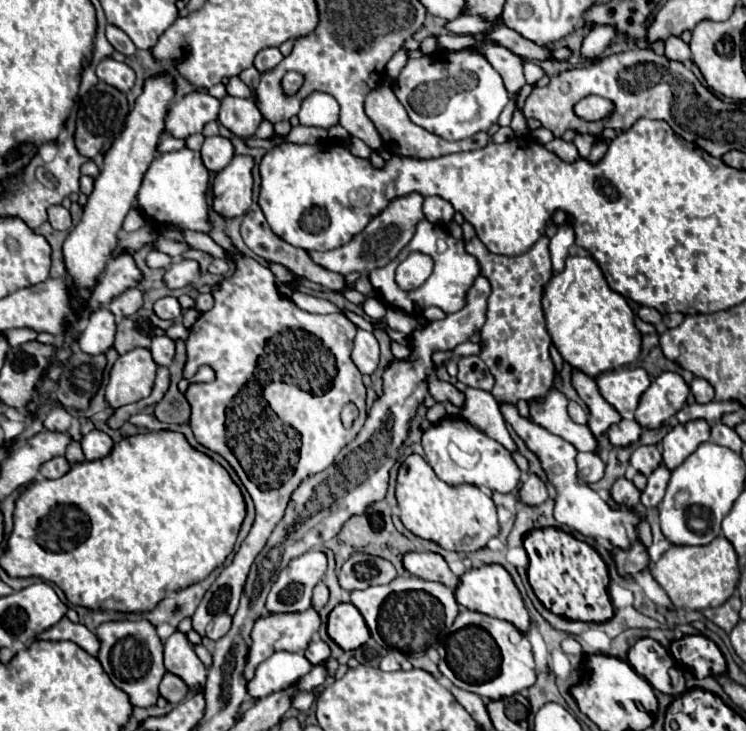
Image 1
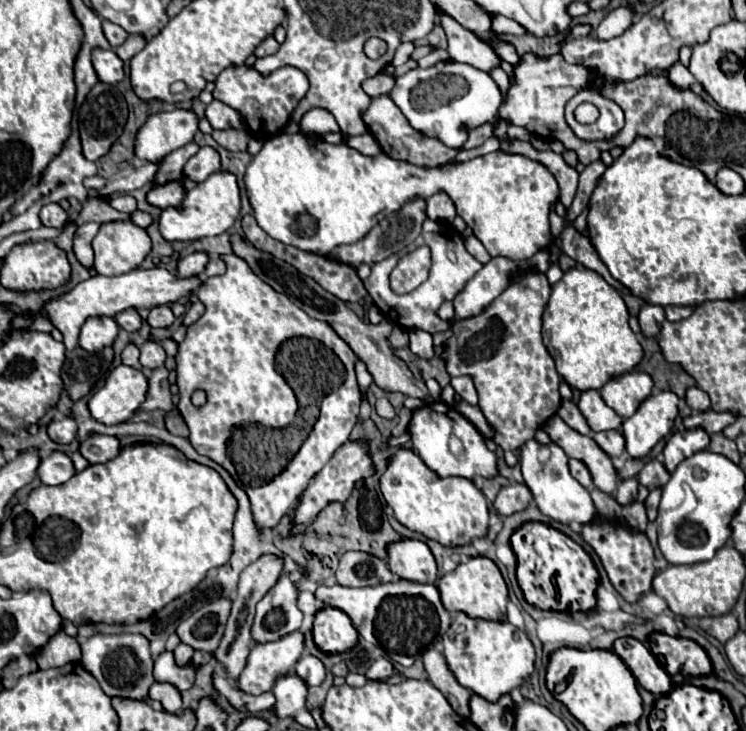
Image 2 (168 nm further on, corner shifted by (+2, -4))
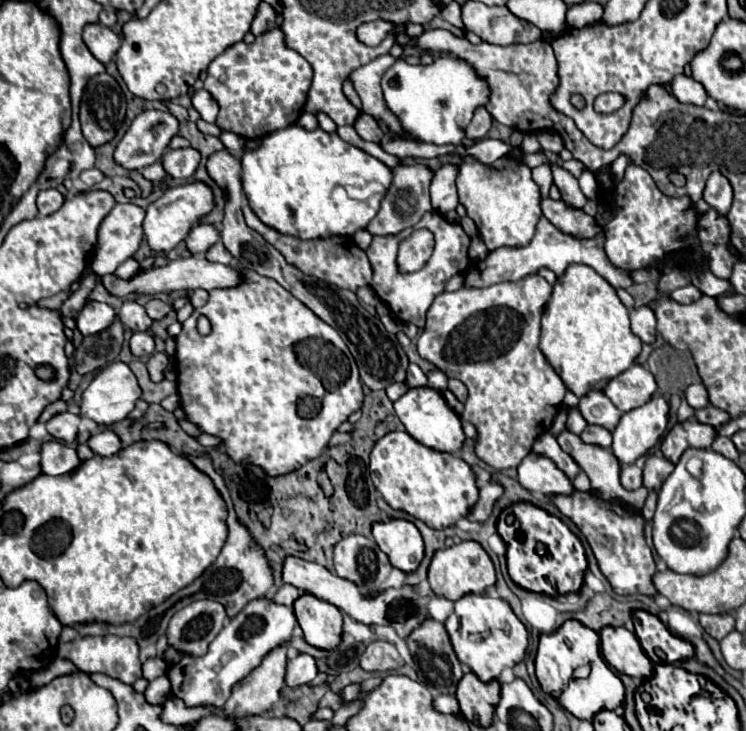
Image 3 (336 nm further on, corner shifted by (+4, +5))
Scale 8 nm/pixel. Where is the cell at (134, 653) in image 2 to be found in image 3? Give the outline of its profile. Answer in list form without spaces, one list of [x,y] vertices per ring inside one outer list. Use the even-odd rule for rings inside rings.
[[[85,636],[75,638],[73,642],[59,644],[57,650],[59,658],[71,660],[81,672],[103,672],[111,678],[121,680],[123,684],[133,684],[141,678],[141,662],[139,662],[139,648],[133,638],[119,638],[119,636]]]

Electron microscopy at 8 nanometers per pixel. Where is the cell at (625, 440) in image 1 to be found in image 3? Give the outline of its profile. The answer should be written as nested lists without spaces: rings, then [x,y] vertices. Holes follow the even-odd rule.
[[[587,426],[579,438],[585,442],[585,444],[595,444],[595,446],[601,446],[601,448],[611,448],[611,432],[605,430],[605,428],[597,428],[597,426]]]

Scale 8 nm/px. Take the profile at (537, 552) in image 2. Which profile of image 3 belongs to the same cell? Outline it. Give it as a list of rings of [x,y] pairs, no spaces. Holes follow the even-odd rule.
[[[517,502],[499,514],[497,532],[507,544],[507,570],[515,584],[553,598],[581,588],[583,572],[587,570],[585,550],[581,540],[557,516],[529,502]]]

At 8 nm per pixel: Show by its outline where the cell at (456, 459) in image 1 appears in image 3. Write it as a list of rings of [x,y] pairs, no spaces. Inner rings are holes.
[[[423,386],[423,388],[409,388],[399,400],[393,402],[393,408],[395,408],[395,414],[399,416],[399,420],[403,422],[405,430],[421,444],[433,448],[433,450],[439,450],[439,452],[451,452],[451,454],[457,454],[463,446],[463,428],[461,428],[461,422],[457,418],[457,414],[447,406],[445,398],[435,392],[433,388],[429,386]]]

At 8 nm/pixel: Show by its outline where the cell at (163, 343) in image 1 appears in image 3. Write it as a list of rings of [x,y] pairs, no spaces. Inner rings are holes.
[[[135,332],[129,340],[129,346],[131,346],[131,354],[137,358],[147,358],[155,350],[155,342],[149,332]]]

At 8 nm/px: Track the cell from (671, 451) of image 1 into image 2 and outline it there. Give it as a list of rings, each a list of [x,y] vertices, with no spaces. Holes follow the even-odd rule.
[[[687,429],[687,431],[677,431],[669,437],[665,443],[663,455],[665,455],[665,469],[669,473],[675,471],[675,467],[691,457],[697,451],[703,451],[709,447],[709,435],[703,429]]]

